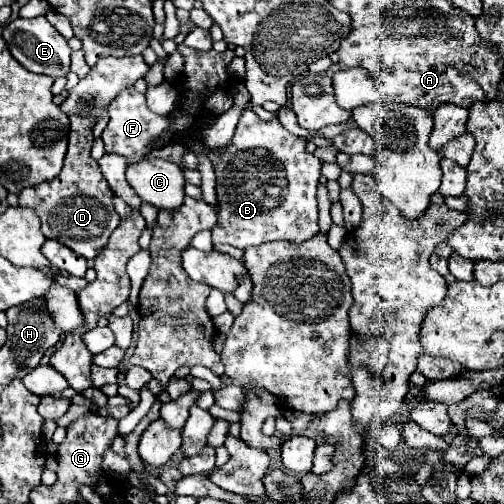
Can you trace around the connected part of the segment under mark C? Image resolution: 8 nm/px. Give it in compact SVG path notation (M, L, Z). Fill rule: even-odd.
M151 158L129 164L127 180L143 202L159 210L175 210L183 204L185 178L181 168L169 160Z

